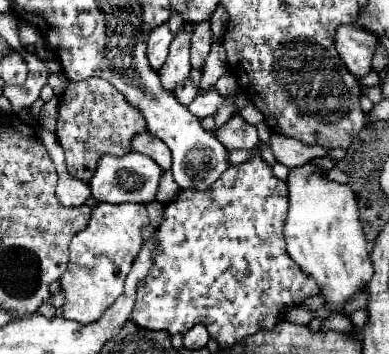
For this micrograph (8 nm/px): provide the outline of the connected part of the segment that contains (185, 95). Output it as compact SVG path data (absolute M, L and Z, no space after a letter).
M185 79L183 83L179 83L173 89L173 95L175 95L175 99L179 99L181 105L189 105L195 99L195 95L197 95L197 87L193 85L191 79Z

